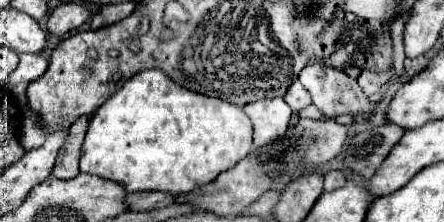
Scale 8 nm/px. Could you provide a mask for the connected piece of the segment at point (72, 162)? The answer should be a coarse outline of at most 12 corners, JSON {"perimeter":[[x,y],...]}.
{"perimeter":[[92,116],[70,126],[66,146],[54,164],[56,178],[70,180],[80,172],[84,136]]}

